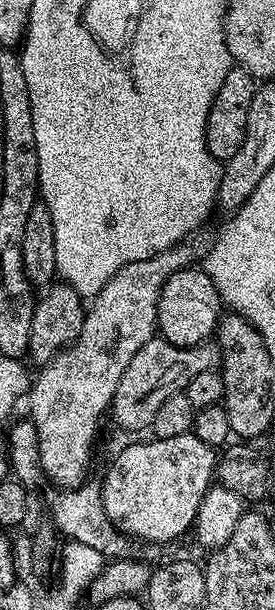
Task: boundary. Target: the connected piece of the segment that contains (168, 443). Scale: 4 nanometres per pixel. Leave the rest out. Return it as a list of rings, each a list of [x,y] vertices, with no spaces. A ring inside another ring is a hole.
[[[194,432],[175,435],[173,439],[154,437],[139,445],[130,445],[114,457],[114,462],[106,469],[106,478],[101,478],[103,511],[119,533],[130,539],[139,537],[142,541],[174,541],[191,532],[196,511],[209,491],[216,477],[219,454],[215,446],[204,443]]]

